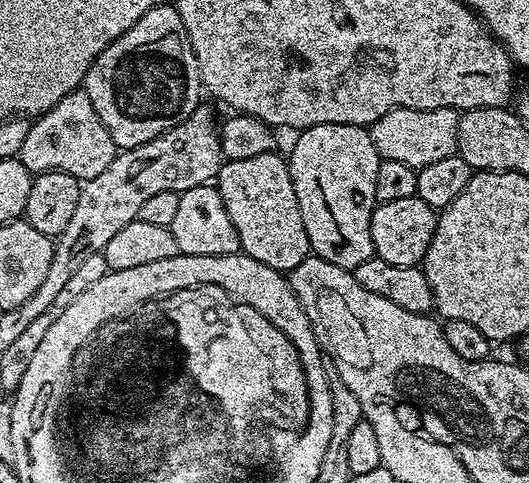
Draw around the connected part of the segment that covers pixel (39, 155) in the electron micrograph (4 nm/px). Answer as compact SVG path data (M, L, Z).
M79 90L69 92L63 100L56 102L56 106L43 112L31 123L17 159L31 174L63 172L85 182L96 178L96 174L104 174L104 170L112 166L119 151L112 142L112 134L108 134L108 126L100 122L100 114L96 114L88 94Z

